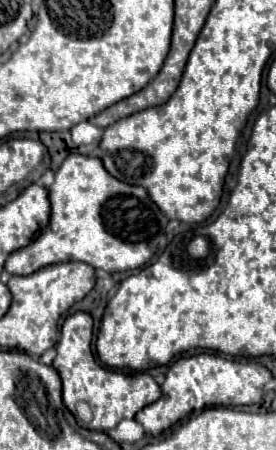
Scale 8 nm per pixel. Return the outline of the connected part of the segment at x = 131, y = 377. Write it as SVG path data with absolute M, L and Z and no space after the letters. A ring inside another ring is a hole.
M76 312L66 318L60 332L60 342L56 346L56 360L54 368L58 370L62 378L62 398L70 412L74 412L74 404L78 400L84 400L90 404L94 418L90 424L82 424L88 430L106 432L114 426L118 426L124 418L134 418L138 410L148 406L150 402L156 402L160 398L160 386L156 380L146 372L114 372L108 368L102 368L94 356L92 356L92 316L88 312Z

